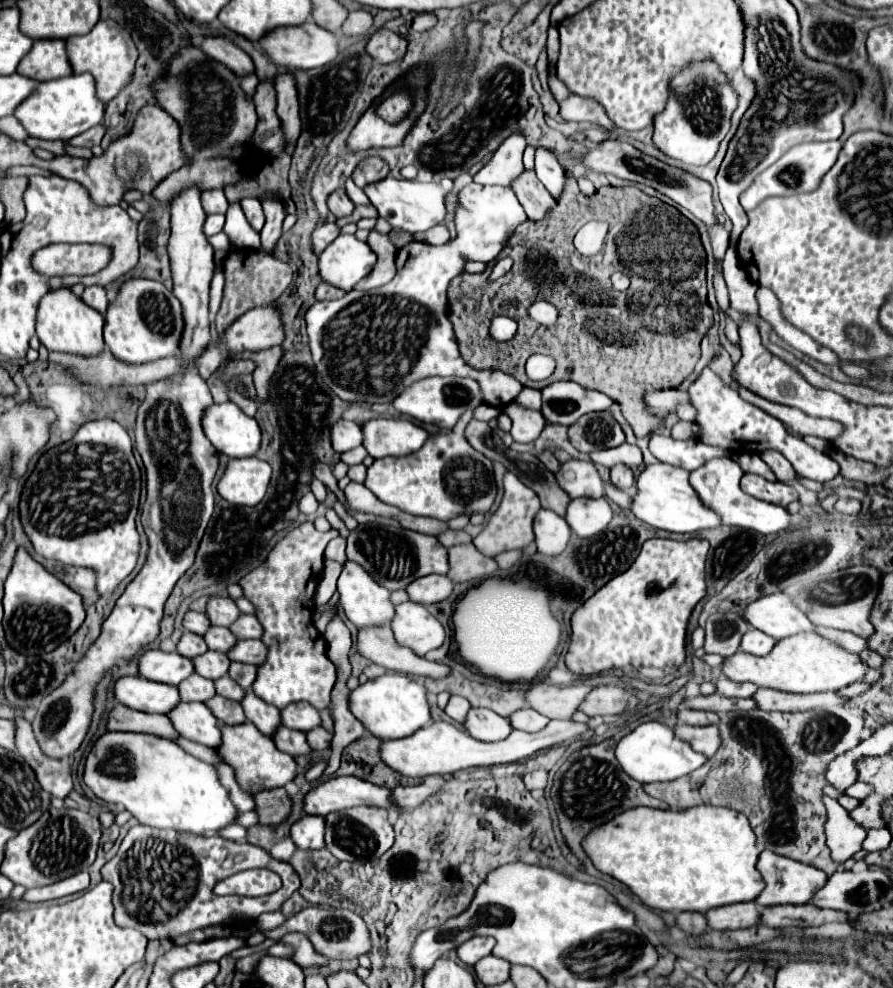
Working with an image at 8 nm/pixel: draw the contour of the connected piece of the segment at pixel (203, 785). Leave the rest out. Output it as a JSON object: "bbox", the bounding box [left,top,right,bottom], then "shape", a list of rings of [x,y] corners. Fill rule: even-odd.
{"bbox":[84,731,238,836],"shape":[[[107,731],[100,736],[86,758],[84,784],[100,800],[108,804],[122,804],[140,824],[154,828],[172,828],[178,832],[212,836],[220,828],[232,824],[238,814],[226,788],[218,782],[214,766],[194,758],[172,740],[152,734]],[[116,749],[126,752],[132,776],[121,778],[102,770],[102,764],[112,758]]]}

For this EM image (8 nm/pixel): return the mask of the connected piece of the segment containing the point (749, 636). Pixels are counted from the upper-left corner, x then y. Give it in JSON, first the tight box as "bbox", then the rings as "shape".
{"bbox":[740,630,776,656],"shape":[[[748,630],[744,636],[742,636],[742,642],[740,642],[740,650],[742,652],[748,652],[748,654],[756,654],[756,656],[764,656],[772,650],[772,646],[776,644],[776,640],[772,636],[766,636],[764,632],[760,630]]]}

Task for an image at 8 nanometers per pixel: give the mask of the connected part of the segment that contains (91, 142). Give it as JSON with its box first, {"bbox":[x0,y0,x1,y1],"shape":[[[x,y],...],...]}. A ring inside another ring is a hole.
{"bbox":[70,124,106,148],"shape":[[[98,124],[96,128],[90,128],[88,132],[82,132],[80,136],[76,136],[76,140],[70,140],[70,144],[72,144],[72,146],[86,146],[86,148],[92,148],[92,146],[100,144],[104,132],[106,132],[104,124]]]}

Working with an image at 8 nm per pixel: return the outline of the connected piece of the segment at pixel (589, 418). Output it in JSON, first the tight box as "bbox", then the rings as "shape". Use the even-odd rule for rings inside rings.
{"bbox":[568,412,624,452],"shape":[[[592,412],[568,428],[568,440],[580,452],[594,452],[620,446],[624,432],[610,412]]]}

